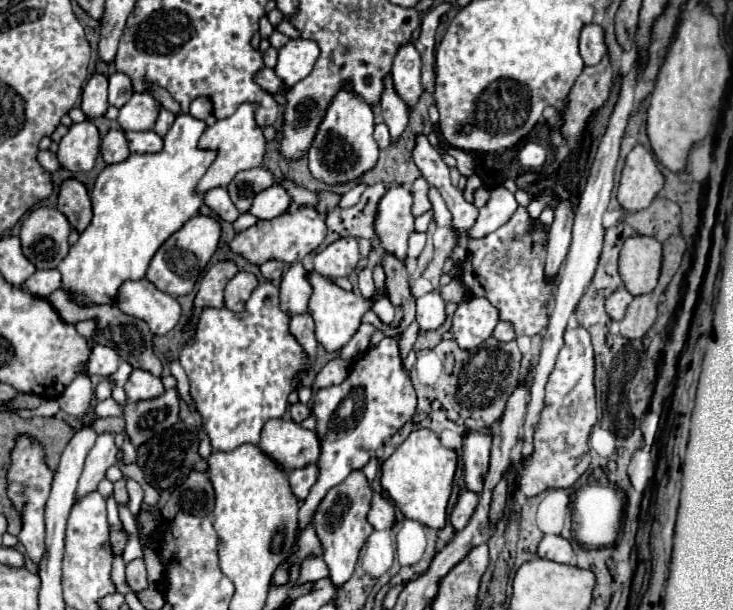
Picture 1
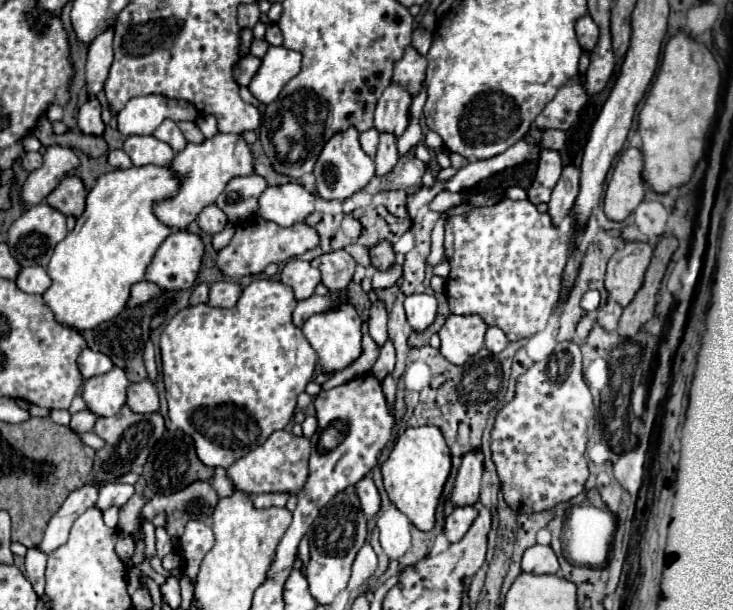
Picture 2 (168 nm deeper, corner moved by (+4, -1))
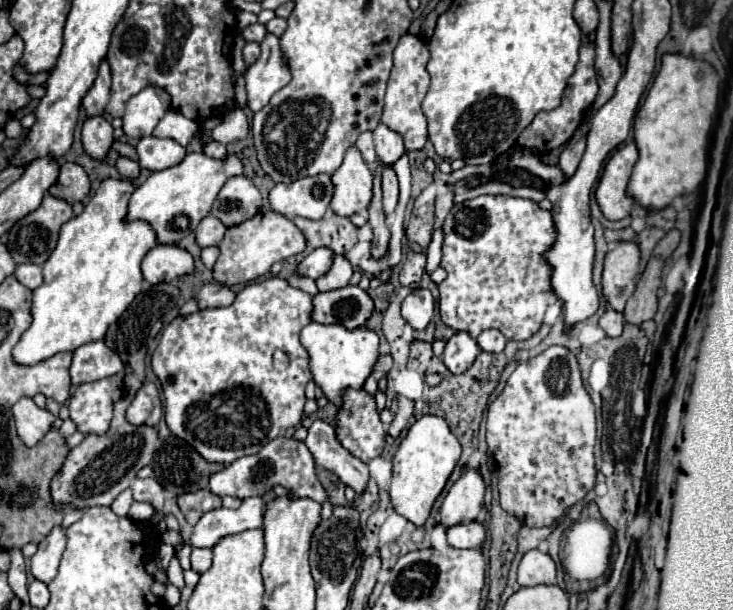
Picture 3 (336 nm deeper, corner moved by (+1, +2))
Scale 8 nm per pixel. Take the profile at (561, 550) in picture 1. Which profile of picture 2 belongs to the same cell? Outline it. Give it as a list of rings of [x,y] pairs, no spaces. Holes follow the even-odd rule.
[[[534,545],[524,551],[522,571],[532,575],[560,575],[560,565],[550,545]]]

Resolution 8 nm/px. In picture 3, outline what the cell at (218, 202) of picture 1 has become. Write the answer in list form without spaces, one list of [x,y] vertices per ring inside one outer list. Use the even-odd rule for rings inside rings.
[[[205,216],[201,222],[199,222],[199,226],[197,226],[197,230],[195,230],[195,236],[197,236],[197,244],[201,246],[201,248],[205,248],[205,246],[211,246],[211,244],[219,244],[221,240],[223,240],[223,234],[225,234],[225,226],[223,226],[223,222],[219,222],[219,218],[215,218],[215,216]]]

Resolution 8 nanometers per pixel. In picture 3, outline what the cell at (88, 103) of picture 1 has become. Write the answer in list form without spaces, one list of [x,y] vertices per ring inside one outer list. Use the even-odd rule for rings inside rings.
[[[89,116],[83,124],[83,148],[89,156],[101,160],[113,142],[113,126],[105,116]]]

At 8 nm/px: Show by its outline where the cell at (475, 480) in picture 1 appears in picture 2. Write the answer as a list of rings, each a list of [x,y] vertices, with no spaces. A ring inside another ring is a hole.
[[[472,451],[464,455],[454,489],[450,493],[450,503],[454,507],[464,507],[464,505],[474,505],[478,501],[480,493],[480,483],[482,483],[482,455],[480,451]]]

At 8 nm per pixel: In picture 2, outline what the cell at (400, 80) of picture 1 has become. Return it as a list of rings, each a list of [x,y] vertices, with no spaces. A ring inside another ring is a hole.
[[[388,85],[384,95],[380,97],[376,105],[376,115],[374,115],[374,129],[378,133],[392,133],[396,139],[404,133],[408,127],[408,105],[412,97],[406,93],[404,87],[400,85]]]

